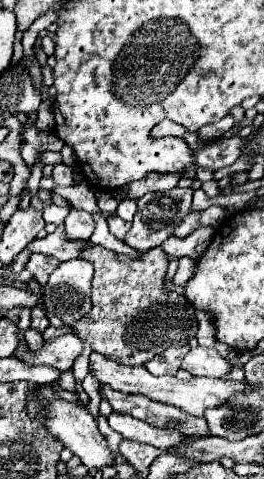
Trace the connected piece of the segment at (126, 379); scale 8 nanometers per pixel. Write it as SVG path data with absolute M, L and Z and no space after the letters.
M91 351L91 355L89 355L89 371L101 385L109 385L115 391L121 391L125 395L145 395L151 401L173 405L173 407L187 411L191 415L197 415L197 417L201 417L205 409L217 407L217 405L229 401L235 395L235 391L245 389L245 383L211 379L211 377L191 377L189 381L177 379L173 375L155 377L145 369L145 365L119 365L117 361L111 361L109 357L103 357L101 353L95 353L95 351Z

